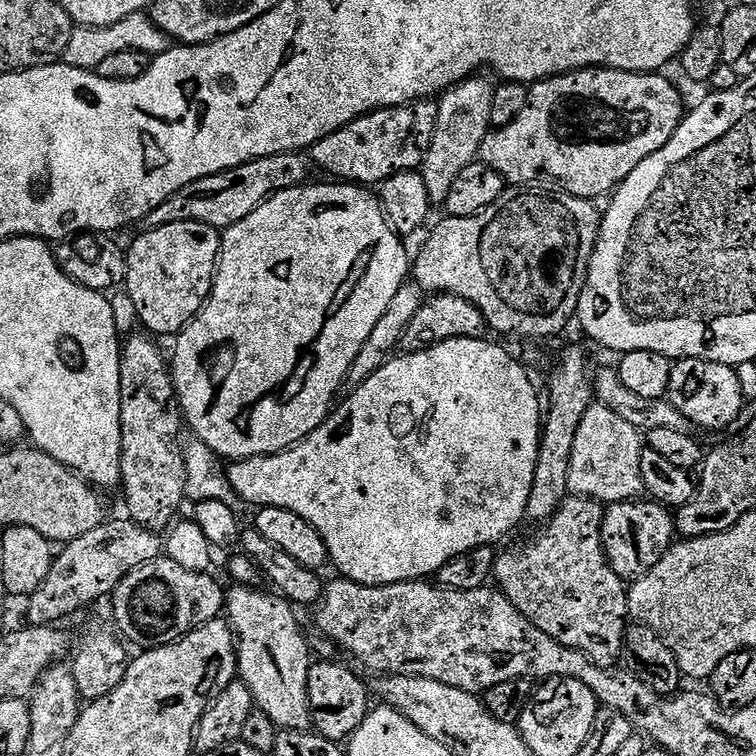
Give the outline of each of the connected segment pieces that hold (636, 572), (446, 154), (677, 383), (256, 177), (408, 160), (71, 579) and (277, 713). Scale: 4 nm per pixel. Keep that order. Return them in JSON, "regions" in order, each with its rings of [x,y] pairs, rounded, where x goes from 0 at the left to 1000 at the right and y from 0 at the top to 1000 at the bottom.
{"regions":[[[[827,664],[824,667],[806,667],[799,679],[799,688],[794,692],[794,716],[799,718],[799,734],[804,738],[804,747],[820,761],[827,770],[840,770],[853,762],[866,746],[873,742],[892,718],[892,683],[880,668],[866,664]]],[[[620,103],[610,111],[599,111],[581,128],[577,171],[558,218],[563,243],[601,246],[601,235],[606,235],[606,230],[611,230],[611,225],[616,225],[616,220],[635,205],[638,188],[648,173],[648,140],[653,116],[643,107],[630,104]]],[[[896,476],[886,495],[882,528],[910,554],[911,562],[926,566],[958,566],[979,550],[984,540],[984,513],[967,481],[938,476]]],[[[390,200],[374,201],[366,206],[353,206],[325,214],[313,222],[300,222],[296,228],[278,230],[272,235],[262,235],[262,241],[251,241],[241,251],[235,251],[214,272],[205,275],[188,292],[192,303],[220,299],[237,291],[261,291],[275,296],[279,302],[295,304],[320,294],[341,271],[348,270],[356,259],[373,251],[396,249],[409,237],[410,217],[401,205]]],[[[550,136],[530,138],[526,143],[500,143],[485,153],[475,153],[468,161],[442,172],[442,177],[429,180],[414,190],[410,212],[417,221],[419,217],[426,226],[435,228],[439,231],[435,234],[450,241],[470,241],[478,246],[501,246],[522,228],[554,224],[557,218],[550,213]]],[[[173,685],[148,688],[132,693],[119,706],[83,721],[85,730],[70,739],[66,759],[50,775],[50,780],[36,790],[37,820],[42,828],[69,828],[83,815],[122,799],[126,794],[147,790],[153,776],[183,749],[213,739],[214,714],[205,704],[179,693]]],[[[307,775],[299,783],[299,820],[312,844],[316,898],[331,913],[337,935],[351,942],[366,964],[406,964],[413,951],[413,938],[407,934],[410,852],[397,837],[397,825],[386,811],[388,800],[369,786],[341,779],[339,775]]]]}

